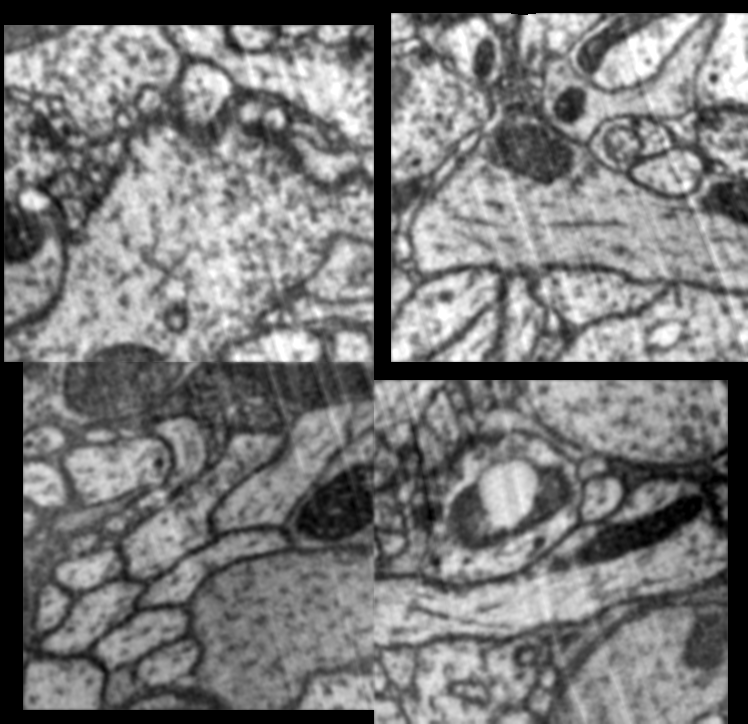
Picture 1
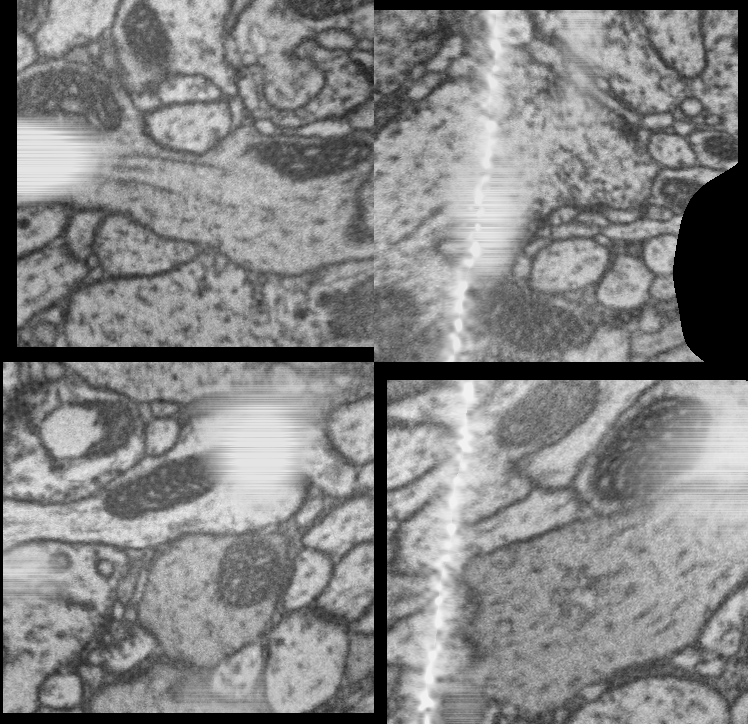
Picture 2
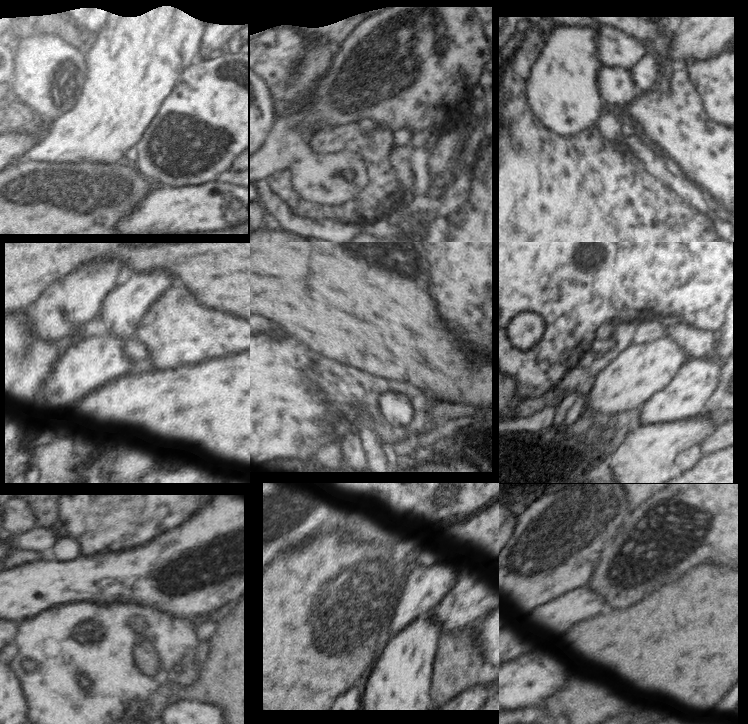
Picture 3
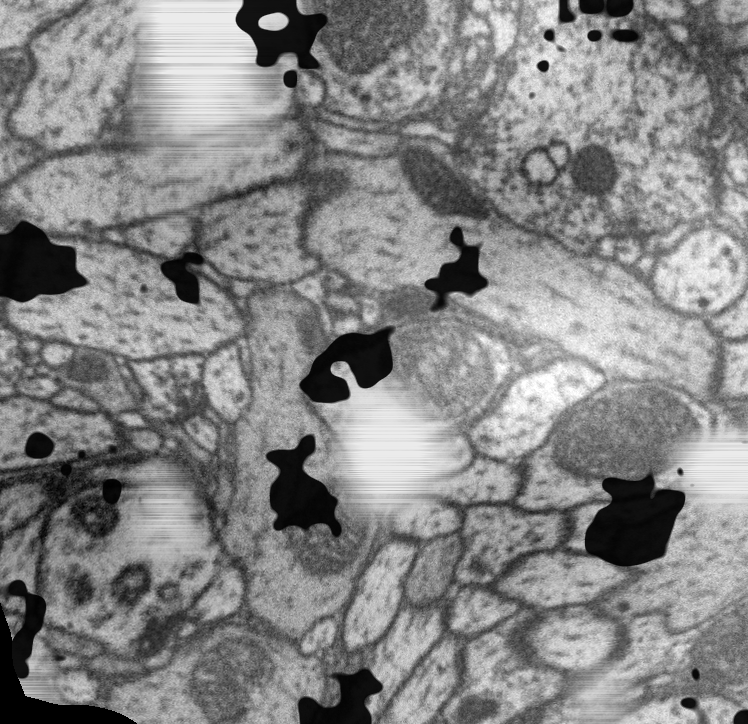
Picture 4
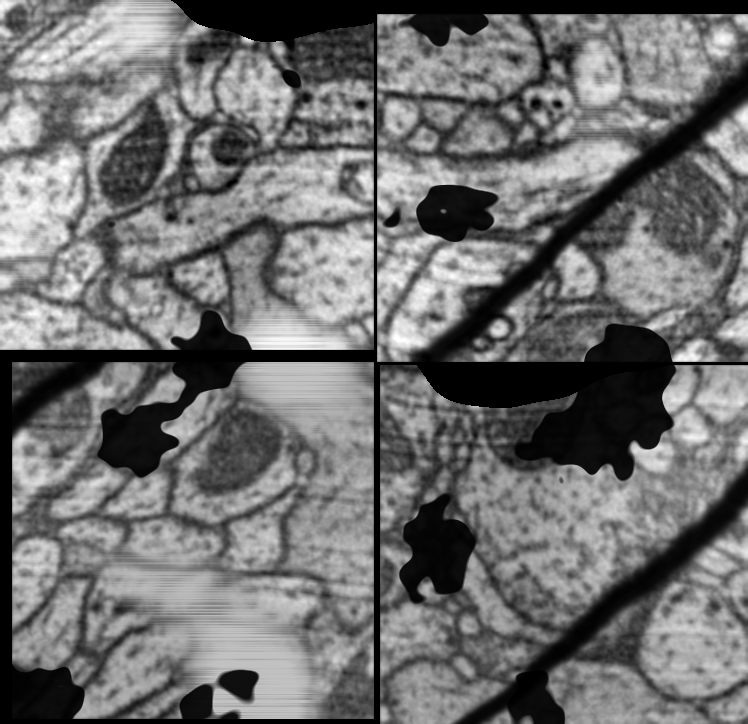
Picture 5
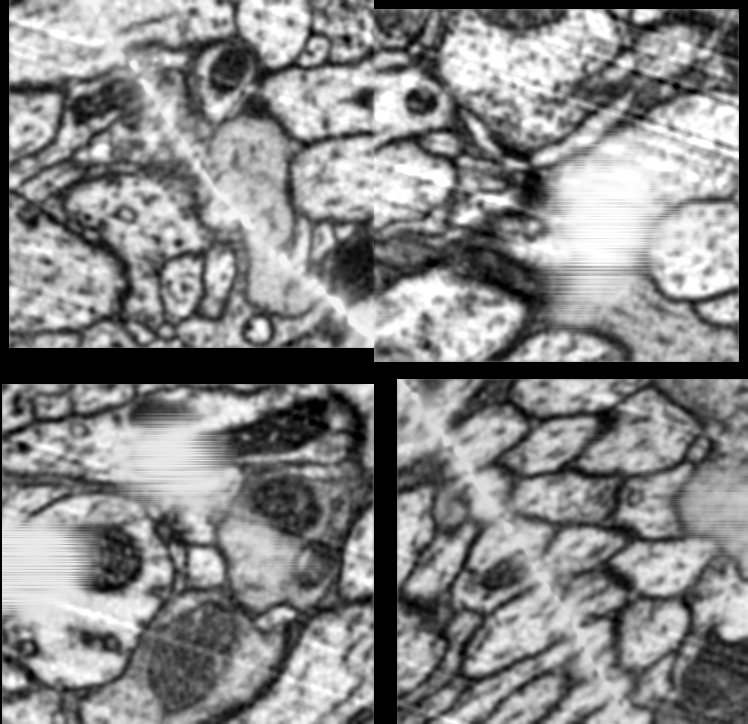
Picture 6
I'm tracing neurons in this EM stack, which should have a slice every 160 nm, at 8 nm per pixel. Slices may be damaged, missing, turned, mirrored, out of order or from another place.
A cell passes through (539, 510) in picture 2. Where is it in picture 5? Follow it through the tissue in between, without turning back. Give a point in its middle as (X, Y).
(256, 544)

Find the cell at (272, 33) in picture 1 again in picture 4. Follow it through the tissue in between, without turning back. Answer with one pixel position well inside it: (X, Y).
(667, 5)

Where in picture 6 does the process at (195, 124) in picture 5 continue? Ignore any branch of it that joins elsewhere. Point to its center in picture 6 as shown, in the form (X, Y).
(93, 107)

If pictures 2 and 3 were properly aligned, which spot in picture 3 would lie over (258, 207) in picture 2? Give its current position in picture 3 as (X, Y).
(308, 282)

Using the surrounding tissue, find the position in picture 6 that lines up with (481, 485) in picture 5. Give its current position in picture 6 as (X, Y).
(465, 35)

